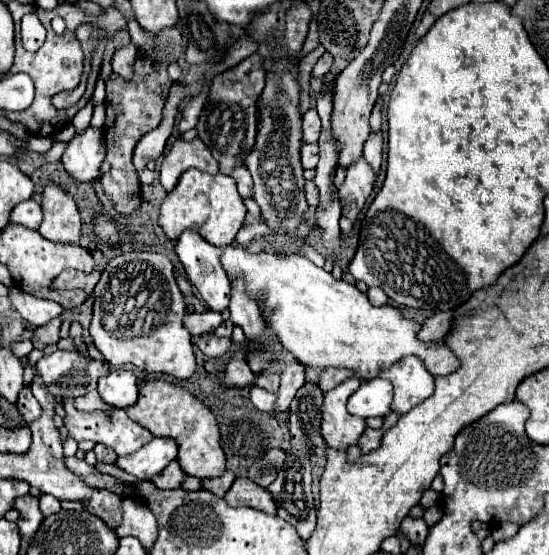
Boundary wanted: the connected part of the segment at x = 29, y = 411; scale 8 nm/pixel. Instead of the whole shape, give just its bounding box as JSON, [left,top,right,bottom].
[17,386,41,424]

